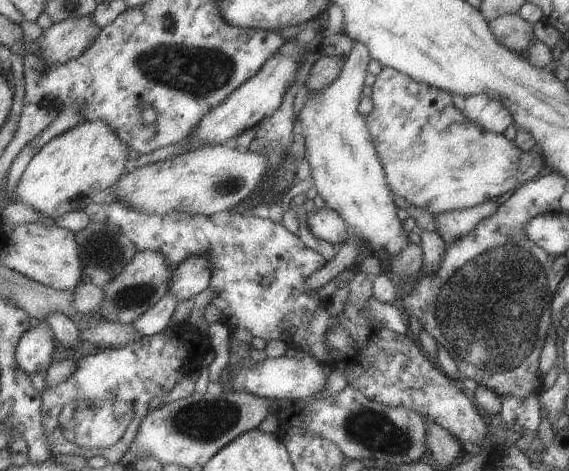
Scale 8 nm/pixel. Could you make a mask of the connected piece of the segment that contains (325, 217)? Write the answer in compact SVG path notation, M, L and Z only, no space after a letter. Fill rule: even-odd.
M327 206L307 212L306 221L309 230L317 238L322 238L336 247L345 243L351 236L344 220Z

